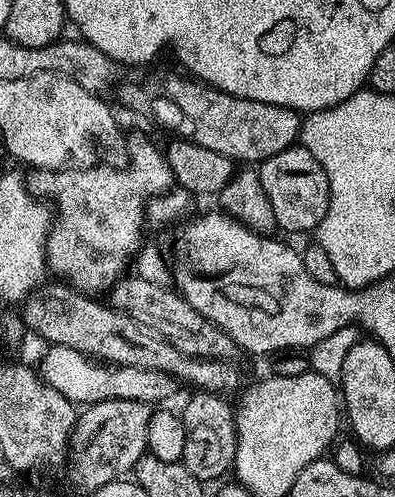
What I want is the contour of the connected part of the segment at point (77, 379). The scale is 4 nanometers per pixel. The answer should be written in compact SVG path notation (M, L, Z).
M62 344L48 350L50 352L41 360L39 375L75 406L88 406L104 400L130 400L150 406L161 406L169 402L176 394L177 388L179 389L179 381L175 377L163 374L159 370L122 368L104 362L94 362L79 350L71 350Z

